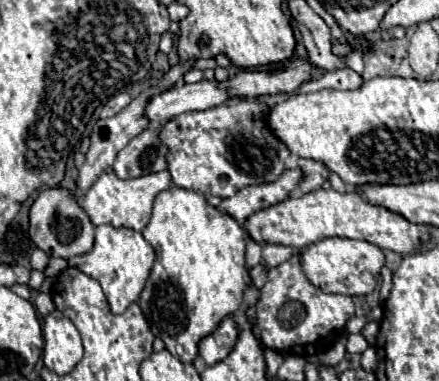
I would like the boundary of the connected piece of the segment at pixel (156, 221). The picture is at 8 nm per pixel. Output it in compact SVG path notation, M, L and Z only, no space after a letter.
M173 185L155 197L153 215L143 229L143 237L155 249L155 265L137 303L143 309L153 335L163 339L167 349L183 363L193 363L197 357L197 343L209 335L223 317L235 313L243 301L247 277L245 231L231 215L211 207L203 193Z

